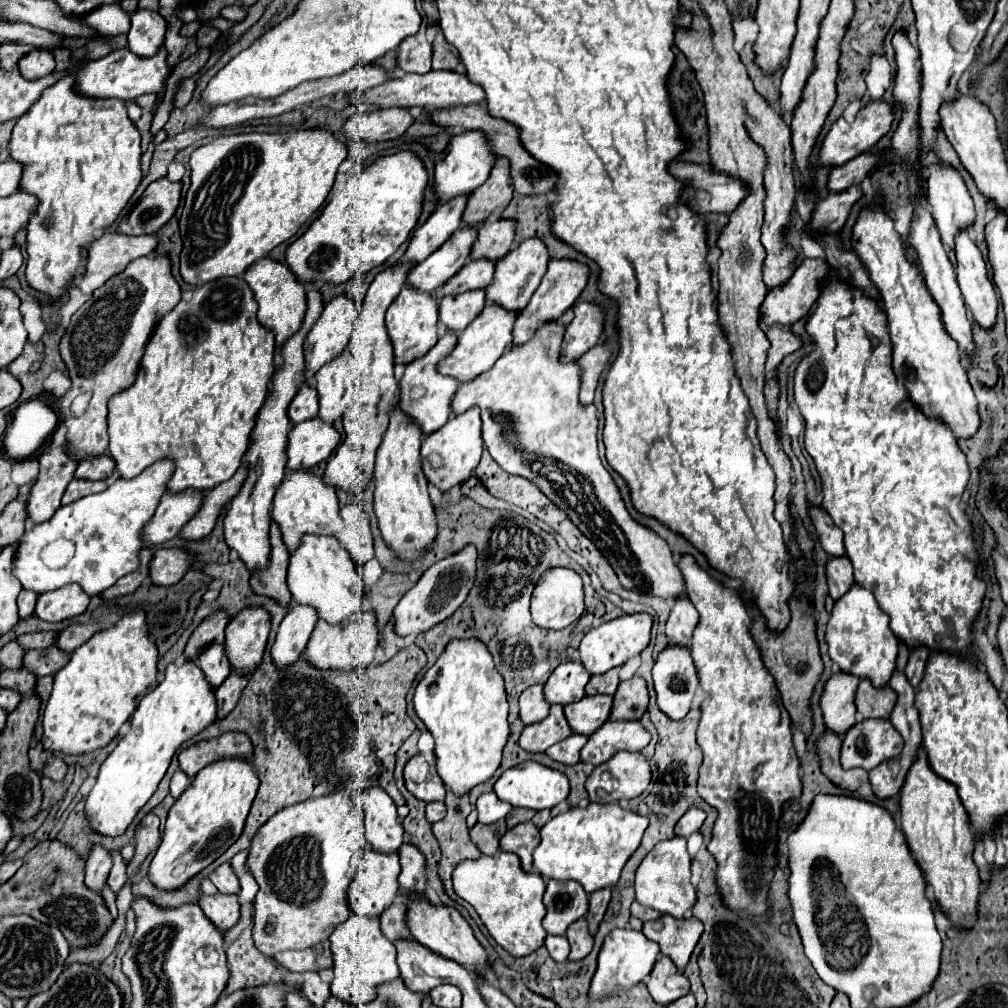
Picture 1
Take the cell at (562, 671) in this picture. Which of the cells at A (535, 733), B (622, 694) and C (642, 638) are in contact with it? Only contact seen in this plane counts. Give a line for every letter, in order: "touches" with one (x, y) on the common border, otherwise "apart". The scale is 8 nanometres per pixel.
A: touches (557, 703)
B: apart
C: touches (584, 666)

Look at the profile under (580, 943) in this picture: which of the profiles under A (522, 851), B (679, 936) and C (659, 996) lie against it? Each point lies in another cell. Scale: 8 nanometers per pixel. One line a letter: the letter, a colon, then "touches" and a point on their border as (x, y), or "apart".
A: apart
B: apart
C: apart

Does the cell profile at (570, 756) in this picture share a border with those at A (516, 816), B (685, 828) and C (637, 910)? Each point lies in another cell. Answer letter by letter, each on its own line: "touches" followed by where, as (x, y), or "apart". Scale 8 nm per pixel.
A: apart
B: apart
C: apart

